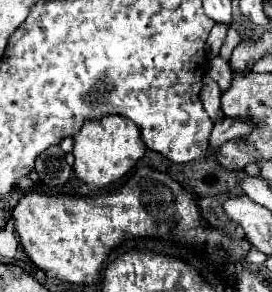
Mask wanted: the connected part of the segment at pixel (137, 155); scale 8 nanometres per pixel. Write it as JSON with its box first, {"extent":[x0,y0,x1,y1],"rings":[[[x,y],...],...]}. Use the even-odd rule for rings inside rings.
{"extent":[74,116,144,190],"rings":[[[106,116],[102,120],[88,120],[82,130],[74,136],[74,174],[86,182],[92,190],[108,188],[114,182],[122,180],[136,162],[144,156],[144,142],[140,140],[140,130],[134,122],[120,116]]]}

